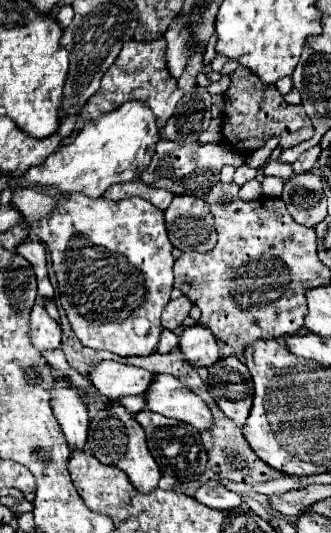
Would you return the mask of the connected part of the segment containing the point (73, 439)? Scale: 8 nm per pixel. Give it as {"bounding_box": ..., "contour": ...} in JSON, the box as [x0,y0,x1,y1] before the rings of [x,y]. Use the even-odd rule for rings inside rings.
{"bounding_box":[52,378,88,450],"contour":[[[58,378],[56,388],[52,388],[52,408],[70,450],[84,450],[88,436],[88,408],[64,378]]]}

